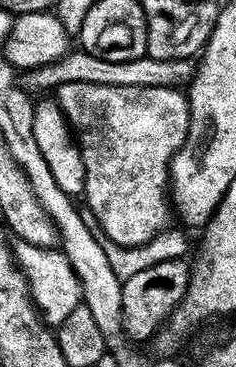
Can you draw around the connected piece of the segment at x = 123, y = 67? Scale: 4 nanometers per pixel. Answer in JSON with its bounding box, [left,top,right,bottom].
[21,50,196,92]

